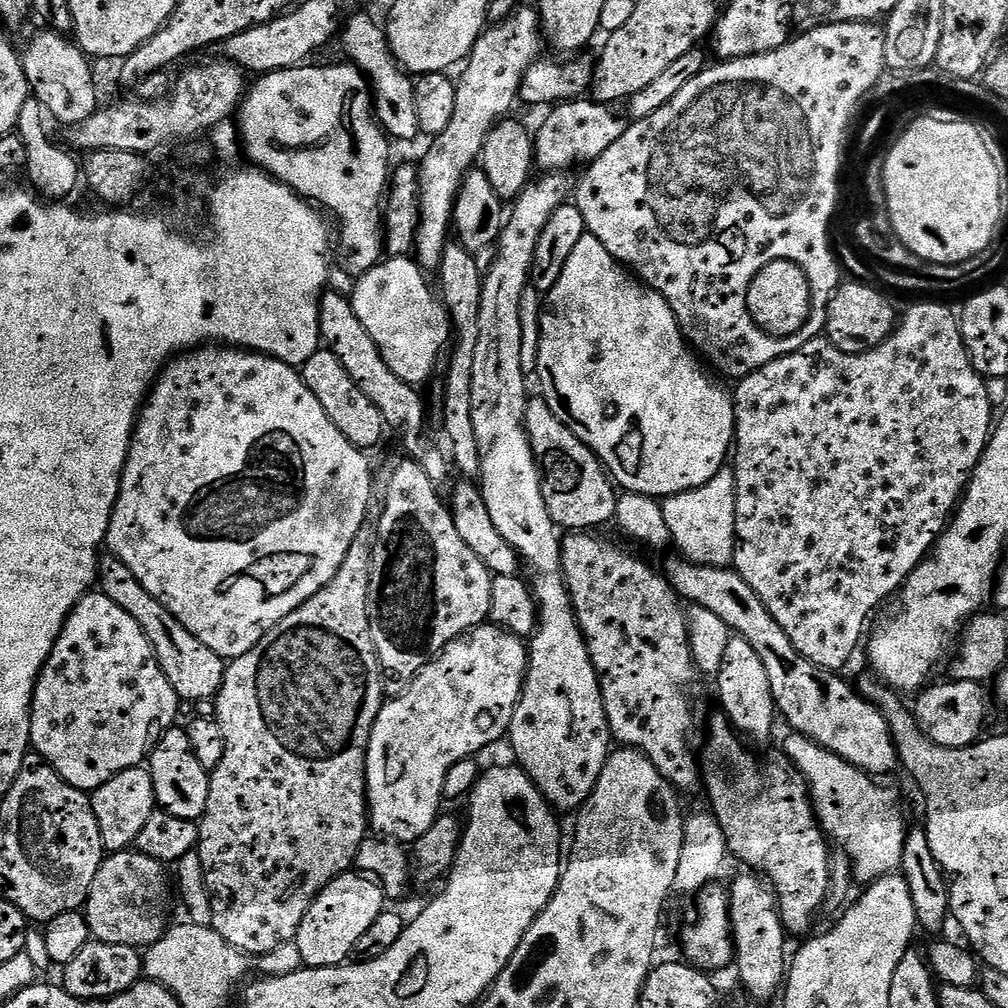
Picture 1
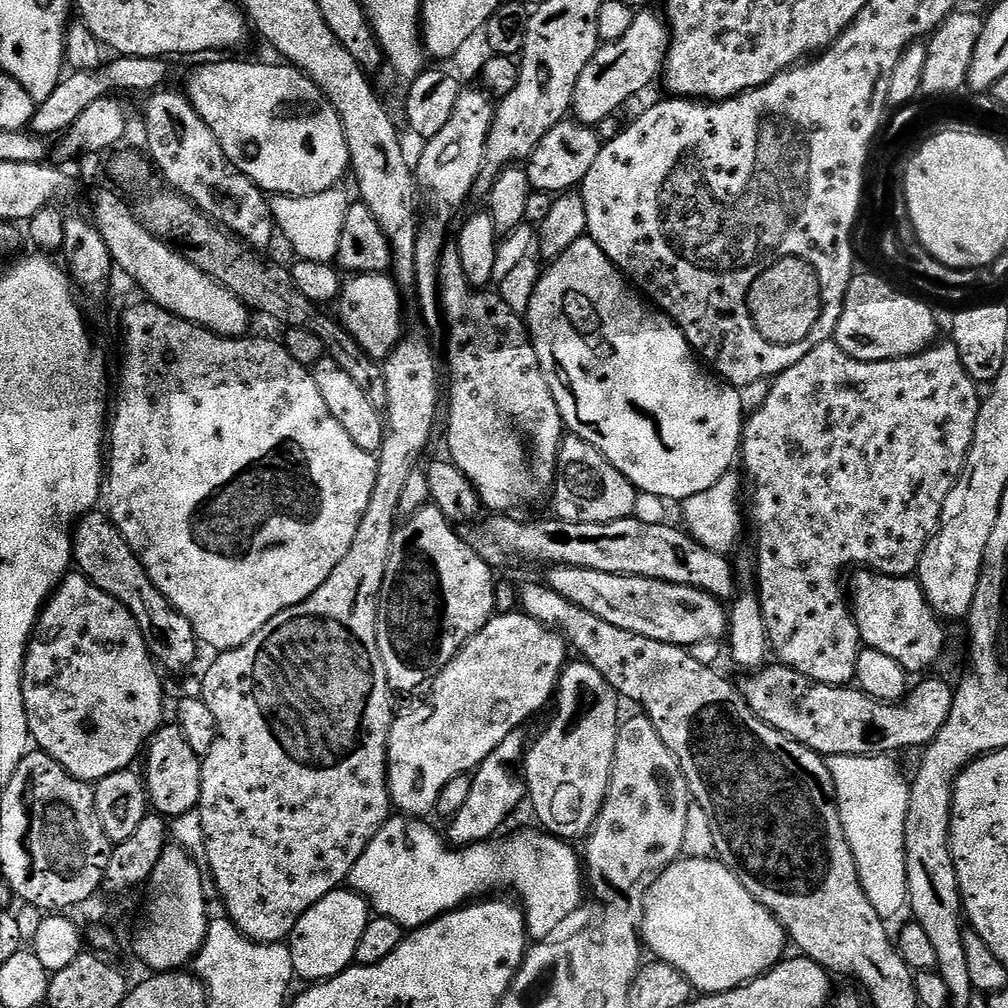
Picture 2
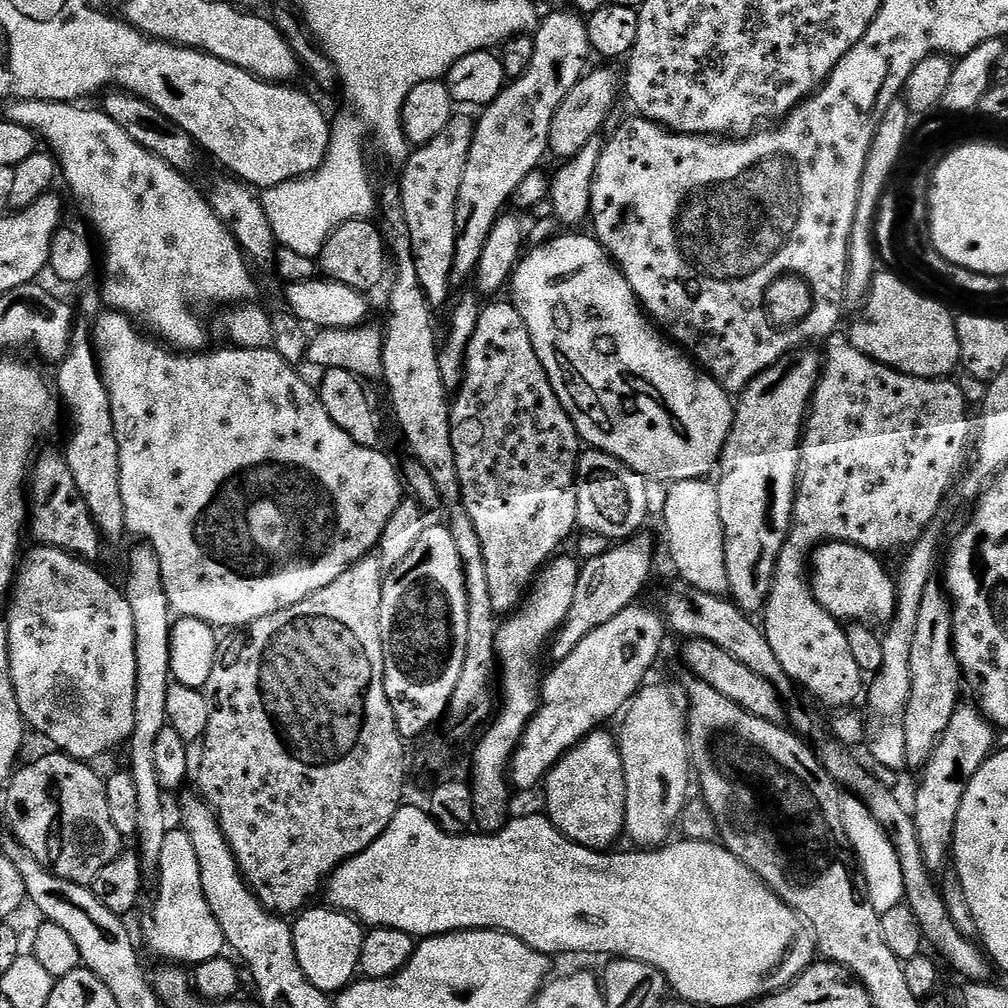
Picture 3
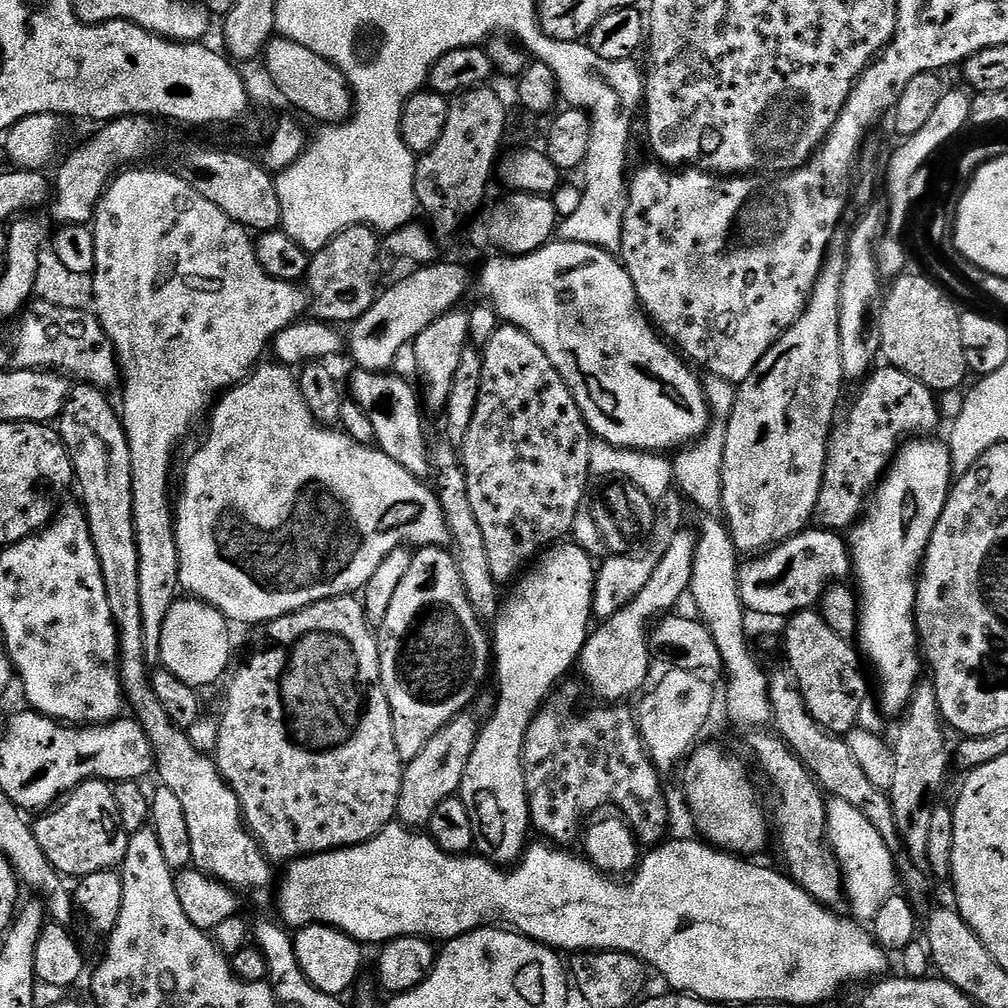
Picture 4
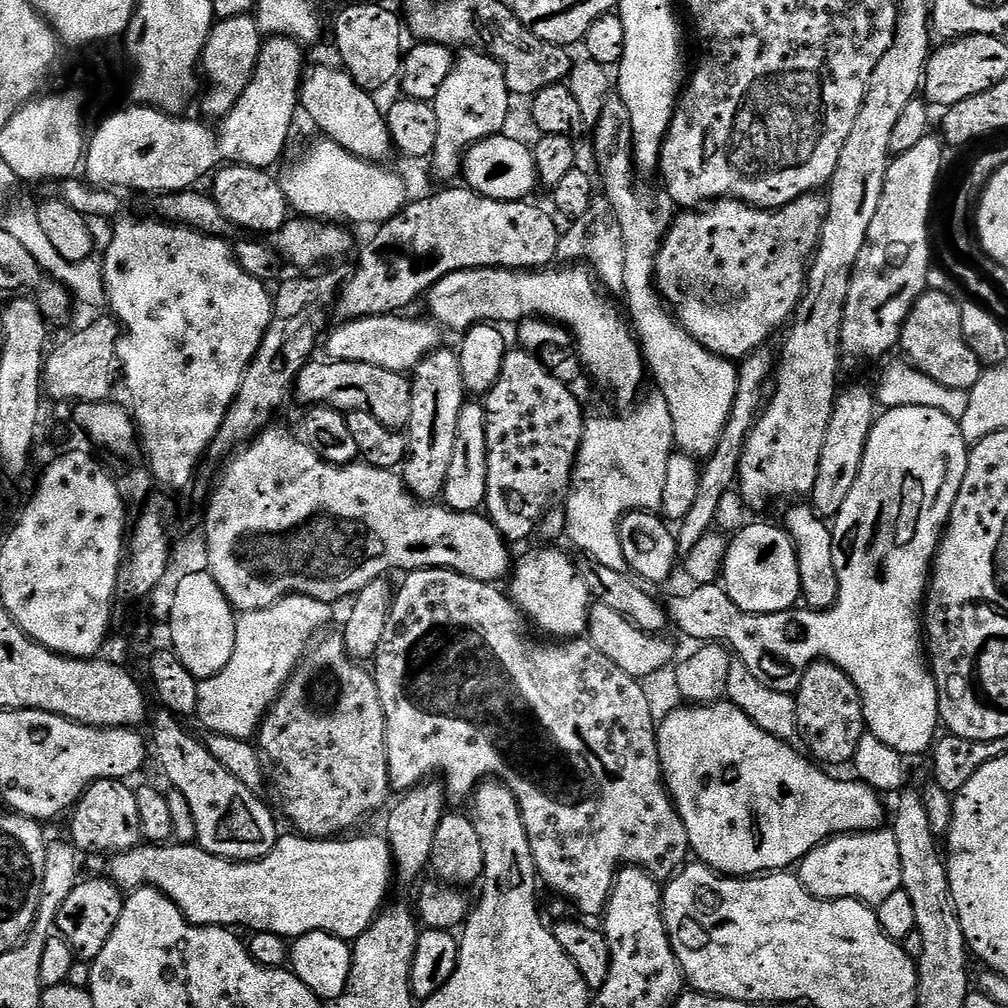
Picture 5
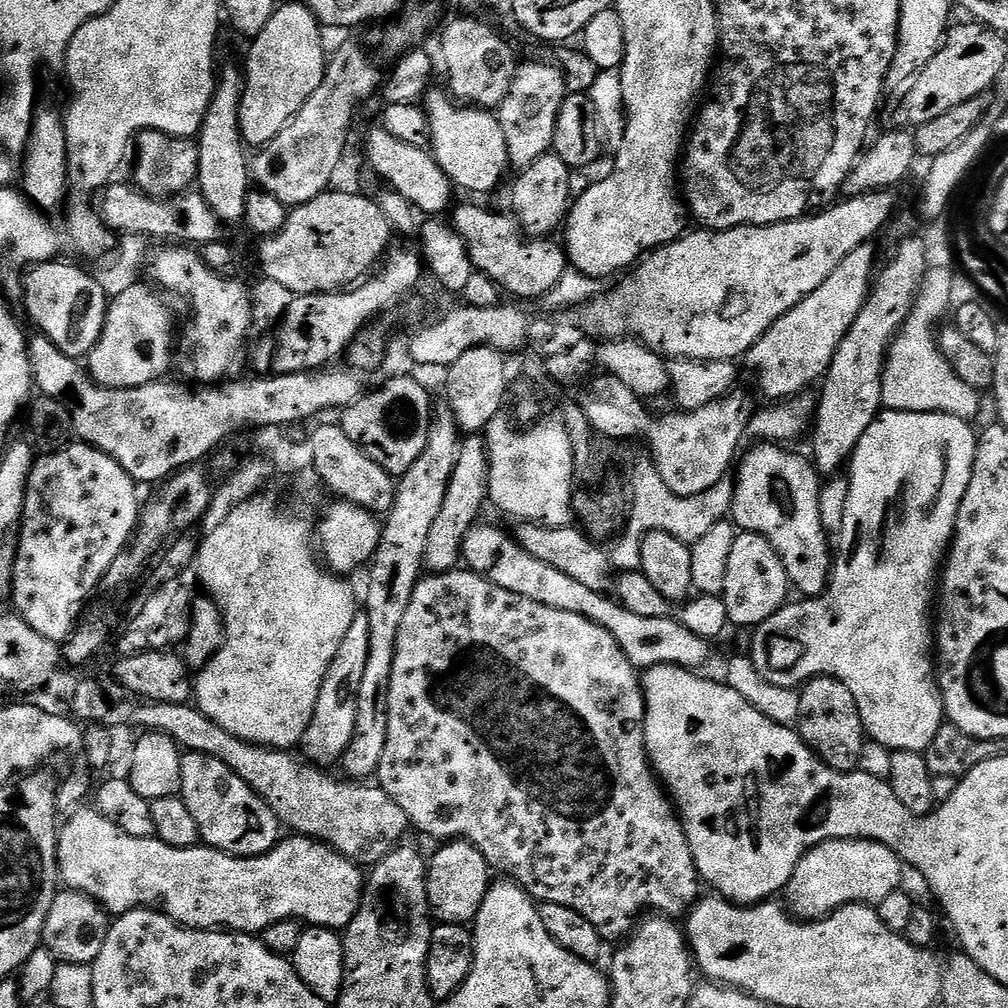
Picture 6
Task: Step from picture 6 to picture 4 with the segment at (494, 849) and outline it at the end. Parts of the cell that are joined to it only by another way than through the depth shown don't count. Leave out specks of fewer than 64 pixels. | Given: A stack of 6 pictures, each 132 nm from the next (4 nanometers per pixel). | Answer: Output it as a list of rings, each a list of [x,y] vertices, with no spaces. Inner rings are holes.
[[[444,546],[419,549],[413,555],[410,570],[406,570],[406,578],[402,578],[397,592],[394,593],[394,599],[390,602],[390,610],[386,610],[384,623],[378,628],[380,677],[382,678],[382,686],[386,690],[386,698],[390,702],[390,710],[394,718],[394,746],[398,746],[401,760],[407,762],[415,758],[418,750],[422,750],[422,746],[426,746],[426,742],[430,742],[430,738],[434,738],[434,734],[438,734],[438,730],[442,730],[442,726],[446,726],[455,716],[465,711],[469,707],[468,703],[479,694],[484,679],[490,676],[490,665],[494,660],[494,644],[490,639],[489,629],[487,632],[483,627],[487,628],[482,623],[480,615],[474,610],[474,606],[470,606],[470,602],[466,598],[466,590],[462,586],[462,578],[458,574],[455,555]],[[558,696],[549,699],[533,718],[524,739],[524,777],[530,801],[531,827],[535,831],[537,828],[544,835],[541,837],[553,845],[572,846],[568,844],[581,839],[589,818],[612,809],[622,813],[641,845],[655,846],[661,843],[669,835],[668,804],[664,801],[664,788],[660,785],[661,773],[652,764],[652,757],[644,747],[644,739],[640,737],[637,713],[616,702],[611,706],[596,706],[600,708],[592,708],[579,716],[572,712],[570,697]]]

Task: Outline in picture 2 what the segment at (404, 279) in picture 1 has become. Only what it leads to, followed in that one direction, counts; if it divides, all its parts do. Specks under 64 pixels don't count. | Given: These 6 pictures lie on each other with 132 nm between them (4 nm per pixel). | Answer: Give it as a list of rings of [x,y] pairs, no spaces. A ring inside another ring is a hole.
[[[353,275],[352,280],[343,285],[338,301],[338,319],[345,330],[360,344],[362,350],[376,361],[387,360],[402,339],[404,312],[400,309],[401,289],[396,287],[391,275],[379,276]]]

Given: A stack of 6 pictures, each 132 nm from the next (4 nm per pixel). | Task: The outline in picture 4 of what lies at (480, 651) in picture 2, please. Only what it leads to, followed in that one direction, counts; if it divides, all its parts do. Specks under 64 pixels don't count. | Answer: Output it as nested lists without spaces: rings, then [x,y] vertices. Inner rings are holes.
[[[668,491],[661,500],[655,501],[654,504],[656,517],[650,537],[651,544],[653,543],[653,553],[648,552],[645,556],[612,554],[607,557],[609,560],[604,565],[601,563],[597,567],[596,589],[592,595],[592,615],[597,621],[603,622],[609,620],[614,614],[618,614],[618,610],[626,607],[640,593],[642,586],[650,582],[650,574],[654,574],[654,566],[658,566],[660,555],[666,550],[666,546],[670,546],[670,542],[674,542],[674,534],[678,534],[680,529],[685,527],[684,506],[686,507],[686,500],[679,491]]]

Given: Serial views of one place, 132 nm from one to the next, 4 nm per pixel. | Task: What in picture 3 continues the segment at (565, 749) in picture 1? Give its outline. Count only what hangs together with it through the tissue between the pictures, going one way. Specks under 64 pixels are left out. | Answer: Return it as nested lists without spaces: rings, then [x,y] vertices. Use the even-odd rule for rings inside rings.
[[[597,730],[574,745],[559,762],[548,771],[542,785],[544,808],[552,825],[567,840],[592,848],[595,852],[608,852],[617,847],[616,839],[625,835],[626,778],[620,757],[617,737],[608,730]]]

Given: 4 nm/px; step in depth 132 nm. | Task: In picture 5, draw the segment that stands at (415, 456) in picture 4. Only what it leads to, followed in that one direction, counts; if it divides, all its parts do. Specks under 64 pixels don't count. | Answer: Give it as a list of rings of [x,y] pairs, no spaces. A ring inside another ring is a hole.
[[[313,359],[298,374],[294,385],[295,399],[300,399],[304,406],[323,406],[336,408],[345,414],[349,412],[369,412],[378,422],[382,422],[387,428],[404,430],[408,427],[410,418],[410,402],[412,401],[412,385],[407,375],[390,370],[382,370],[378,366],[366,366],[358,362],[329,362],[327,359]]]

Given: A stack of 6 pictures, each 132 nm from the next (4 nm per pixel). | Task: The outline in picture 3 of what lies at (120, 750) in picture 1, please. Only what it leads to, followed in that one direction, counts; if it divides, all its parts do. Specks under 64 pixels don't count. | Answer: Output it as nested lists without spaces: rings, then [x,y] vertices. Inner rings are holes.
[[[43,546],[33,547],[33,552],[29,554],[28,561],[27,556],[23,561],[22,567],[17,571],[14,581],[14,587],[10,593],[10,603],[7,605],[6,619],[8,621],[8,661],[10,662],[10,674],[12,675],[12,685],[16,691],[16,697],[18,698],[18,710],[24,715],[24,723],[29,729],[32,728],[36,732],[41,732],[46,739],[52,743],[53,749],[59,750],[64,753],[65,756],[72,756],[75,760],[83,760],[85,762],[96,762],[99,756],[104,756],[107,752],[115,750],[119,744],[127,745],[132,738],[132,731],[134,730],[134,690],[136,689],[136,655],[134,654],[134,614],[130,611],[130,602],[128,597],[124,595],[123,591],[119,587],[115,588],[102,573],[96,569],[95,563],[87,560],[81,560],[78,556],[73,556],[71,552],[63,552],[60,548],[46,548]]]

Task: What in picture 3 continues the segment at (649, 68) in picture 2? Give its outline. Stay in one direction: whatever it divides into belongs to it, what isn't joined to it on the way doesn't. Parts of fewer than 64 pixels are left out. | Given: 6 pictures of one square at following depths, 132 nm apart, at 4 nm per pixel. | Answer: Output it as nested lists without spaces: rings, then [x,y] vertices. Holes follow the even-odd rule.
[[[604,66],[608,68],[596,68],[593,67],[591,70],[587,71],[584,73],[584,77],[580,79],[578,82],[578,86],[574,86],[574,90],[570,90],[570,94],[566,94],[566,99],[562,102],[562,106],[558,106],[558,114],[554,114],[554,122],[550,125],[550,142],[548,143],[551,155],[554,157],[560,156],[559,159],[561,161],[565,160],[570,160],[572,159],[573,156],[577,156],[580,151],[583,150],[583,148],[586,147],[586,145],[590,142],[590,138],[594,138],[595,136],[601,135],[605,130],[604,128],[604,123],[607,122],[608,120],[608,115],[611,114],[612,112],[612,107],[615,106],[616,104],[616,95],[621,95],[622,92],[622,76],[621,73],[618,71],[617,73],[615,72],[614,69],[615,67],[612,66]]]

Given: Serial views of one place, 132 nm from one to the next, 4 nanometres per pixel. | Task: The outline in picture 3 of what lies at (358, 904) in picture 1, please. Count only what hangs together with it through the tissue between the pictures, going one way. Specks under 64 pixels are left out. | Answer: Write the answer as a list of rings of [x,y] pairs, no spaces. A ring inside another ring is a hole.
[[[331,906],[323,907],[309,907],[295,917],[292,924],[294,950],[298,954],[302,974],[310,978],[315,988],[329,994],[339,994],[357,979],[366,932],[355,916],[339,912]]]

